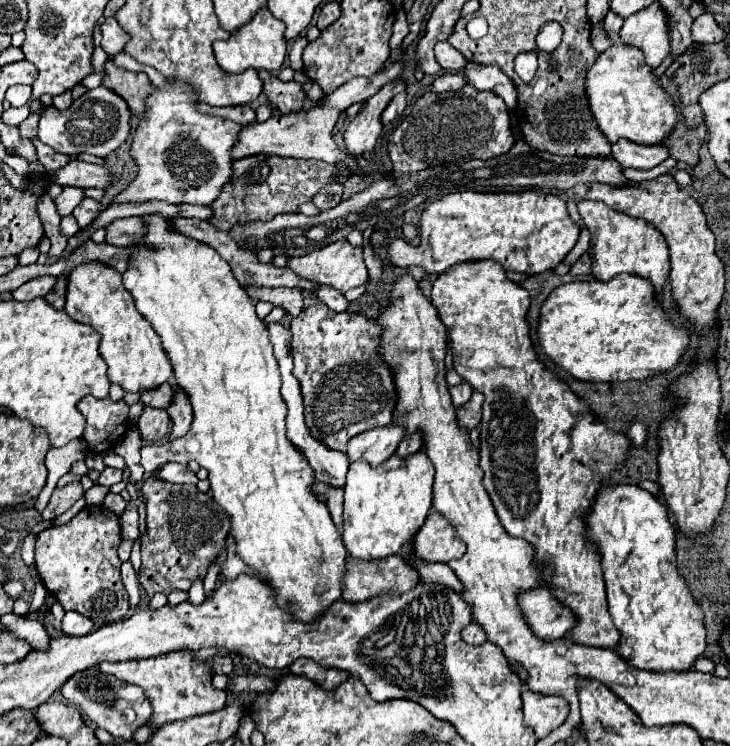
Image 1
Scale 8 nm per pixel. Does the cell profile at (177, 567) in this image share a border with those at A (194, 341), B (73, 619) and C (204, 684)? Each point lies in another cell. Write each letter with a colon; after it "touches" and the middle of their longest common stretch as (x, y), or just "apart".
A: touches (223, 510)
B: apart
C: apart

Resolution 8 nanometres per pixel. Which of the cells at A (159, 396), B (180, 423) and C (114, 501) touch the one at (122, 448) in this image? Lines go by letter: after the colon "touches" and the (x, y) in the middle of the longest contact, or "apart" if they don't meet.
A: apart
B: apart
C: apart

